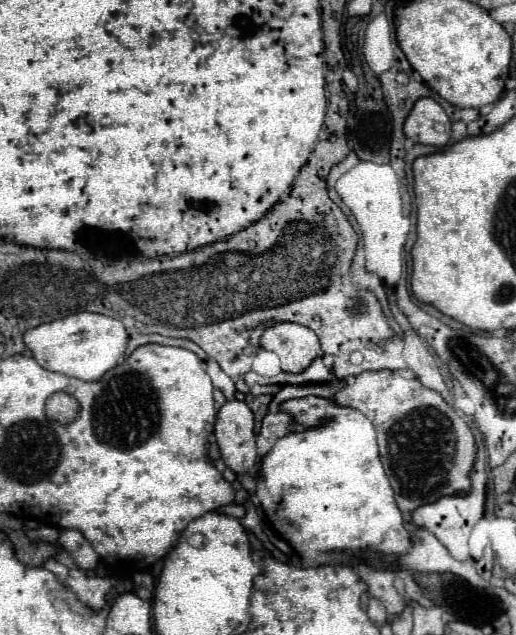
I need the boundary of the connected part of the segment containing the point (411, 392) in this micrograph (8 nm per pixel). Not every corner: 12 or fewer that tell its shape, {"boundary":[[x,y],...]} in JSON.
{"boundary":[[364,371],[334,399],[374,423],[404,513],[468,493],[474,437],[416,379]]}

